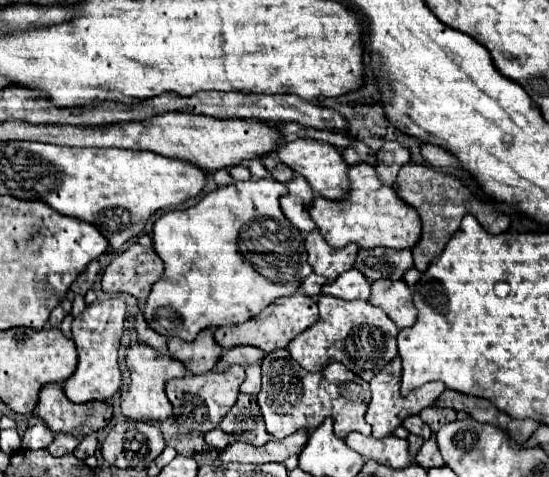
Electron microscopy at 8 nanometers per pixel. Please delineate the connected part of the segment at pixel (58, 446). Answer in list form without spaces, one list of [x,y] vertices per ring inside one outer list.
[[[55,435],[53,443],[47,447],[47,451],[53,457],[63,457],[65,453],[73,453],[77,445],[79,445],[79,439],[73,435]]]

